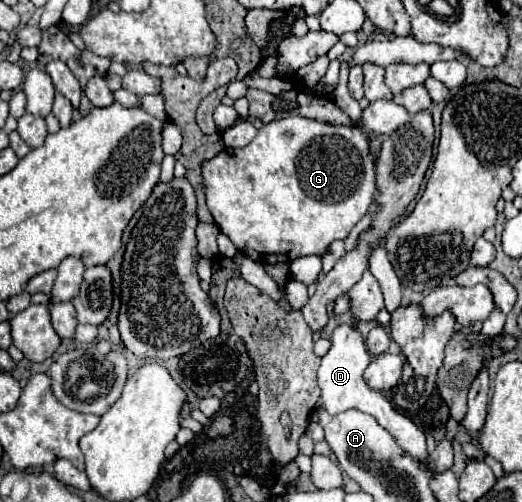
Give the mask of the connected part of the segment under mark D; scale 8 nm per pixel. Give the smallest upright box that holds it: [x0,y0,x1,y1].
[318,323,428,469]

